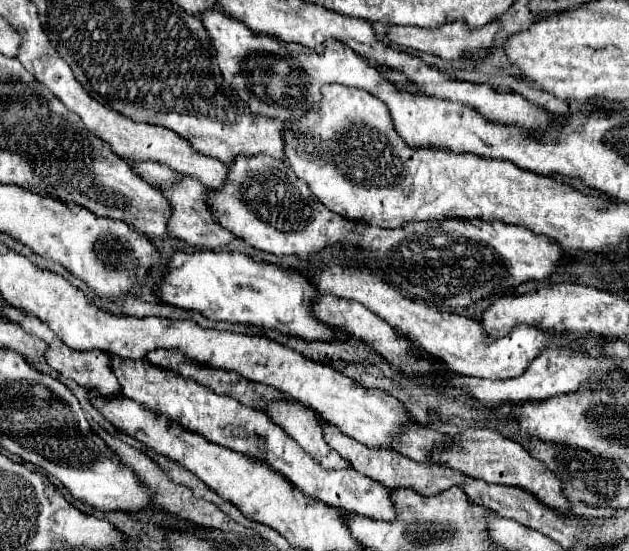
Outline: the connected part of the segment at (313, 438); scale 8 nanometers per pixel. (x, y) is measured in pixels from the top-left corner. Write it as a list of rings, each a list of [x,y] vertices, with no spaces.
[[[265,401],[265,415],[281,427],[291,439],[295,439],[323,469],[351,469],[351,463],[345,461],[331,449],[323,435],[323,425],[319,417],[295,401]]]

